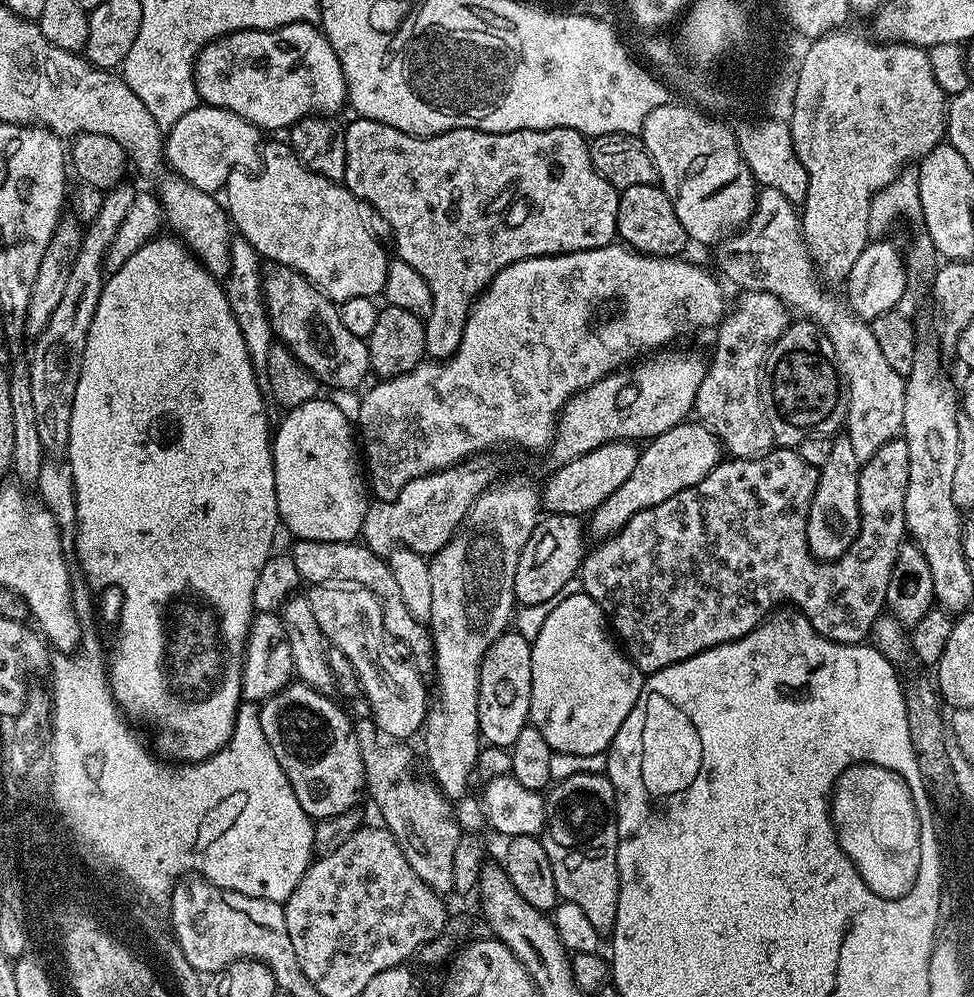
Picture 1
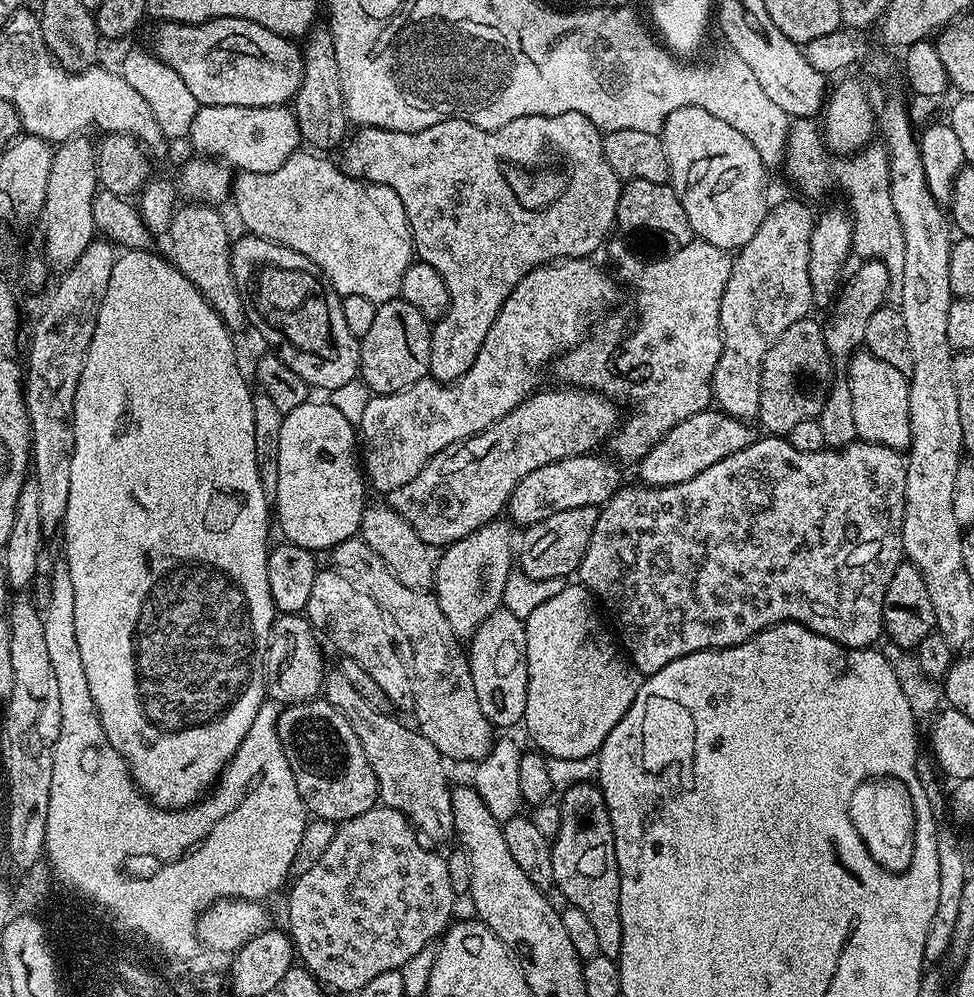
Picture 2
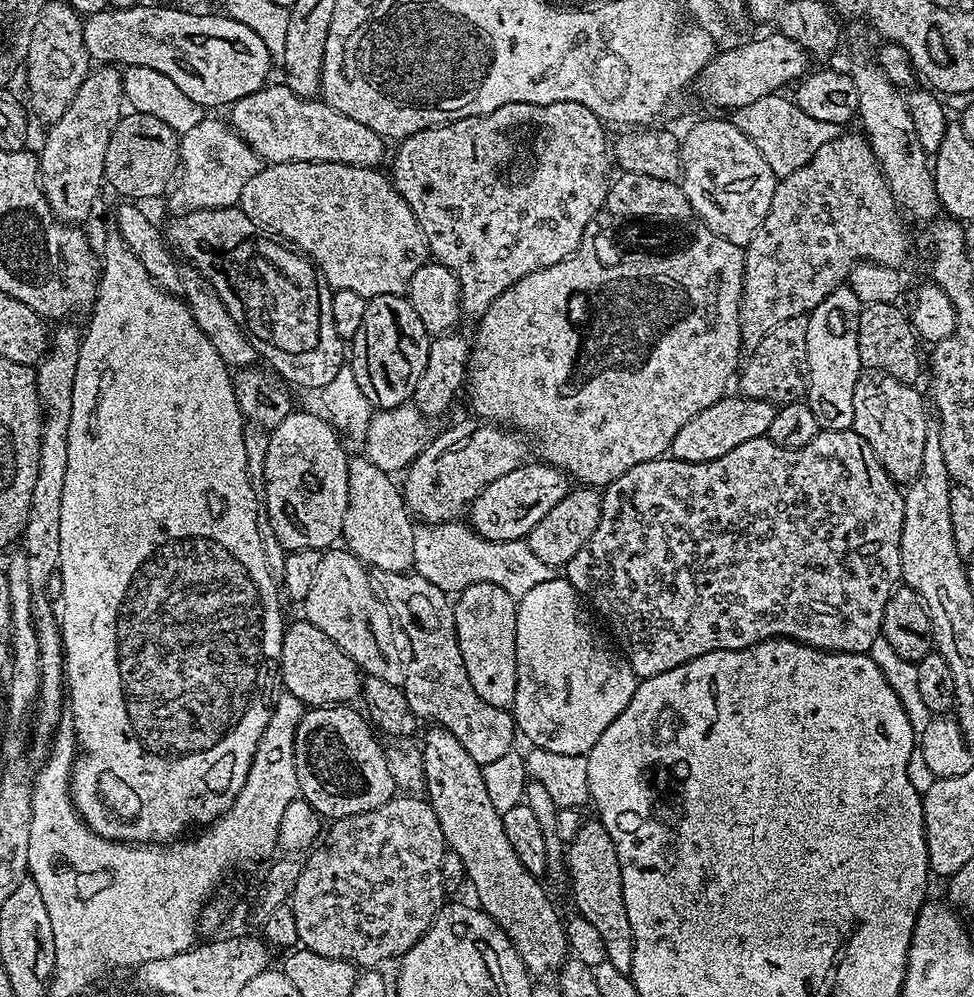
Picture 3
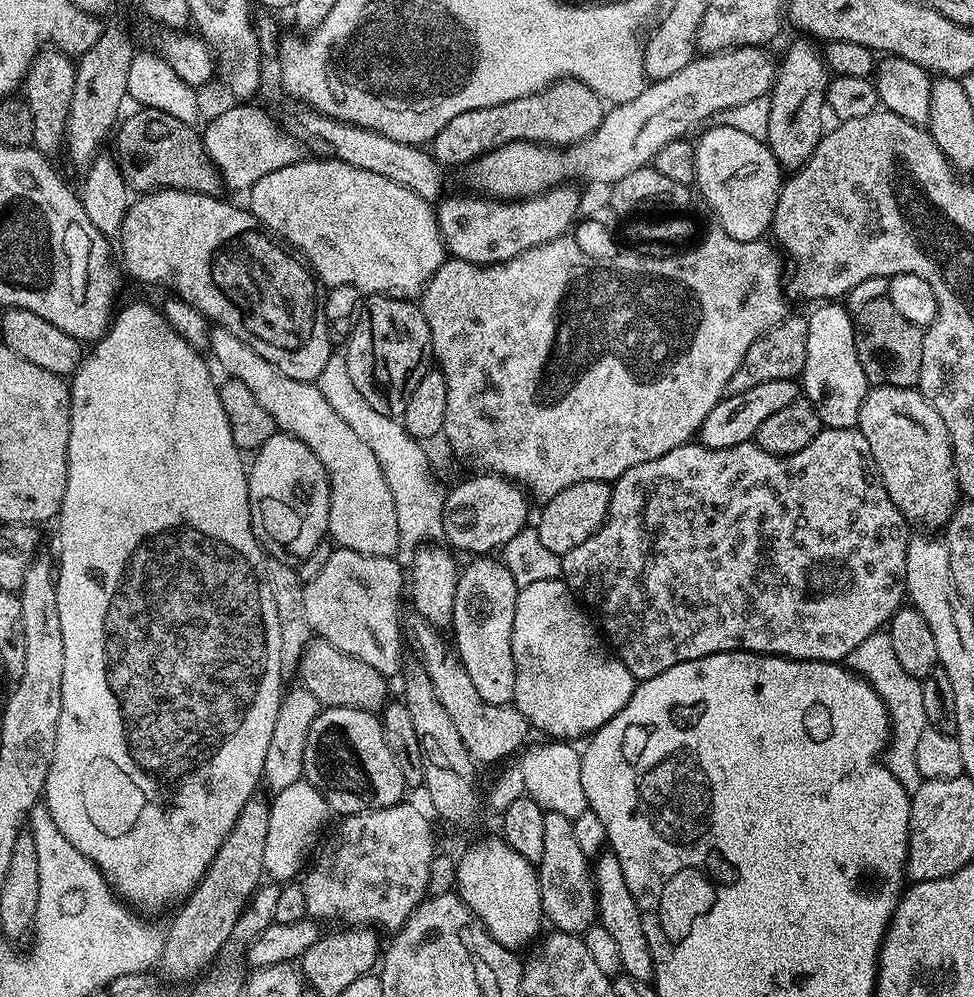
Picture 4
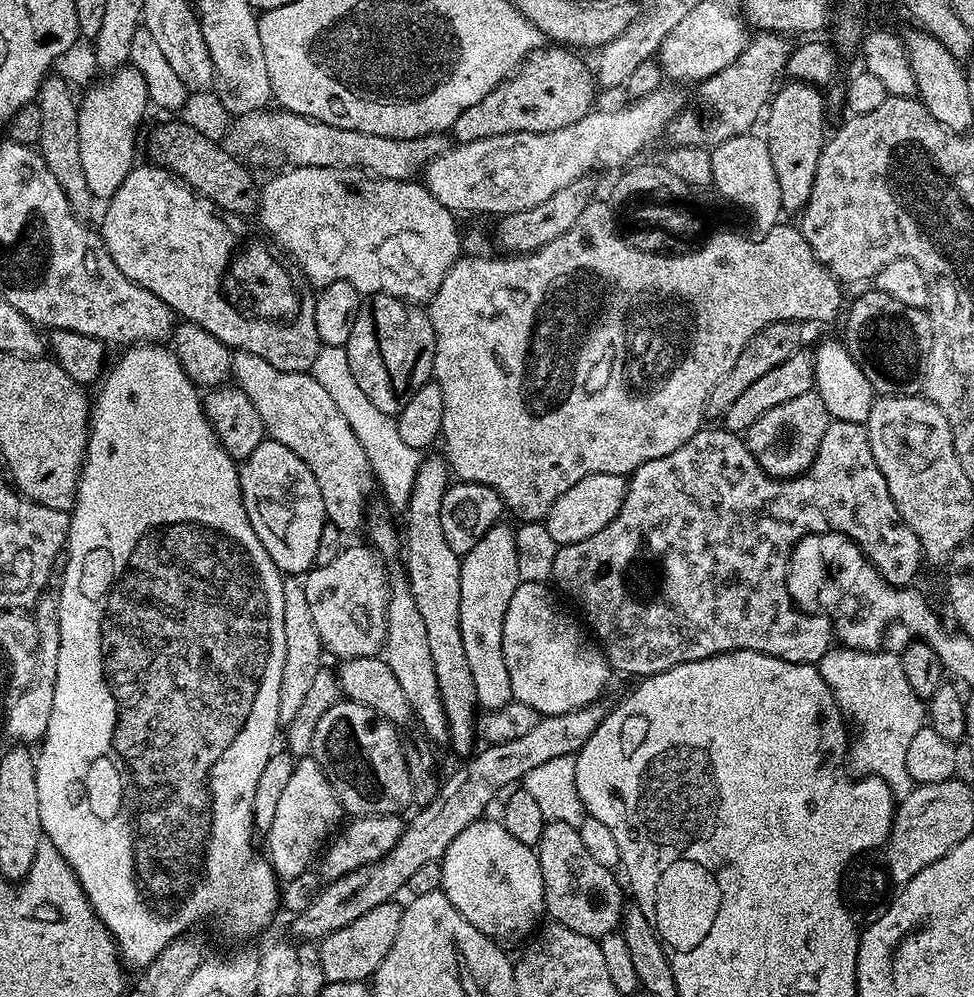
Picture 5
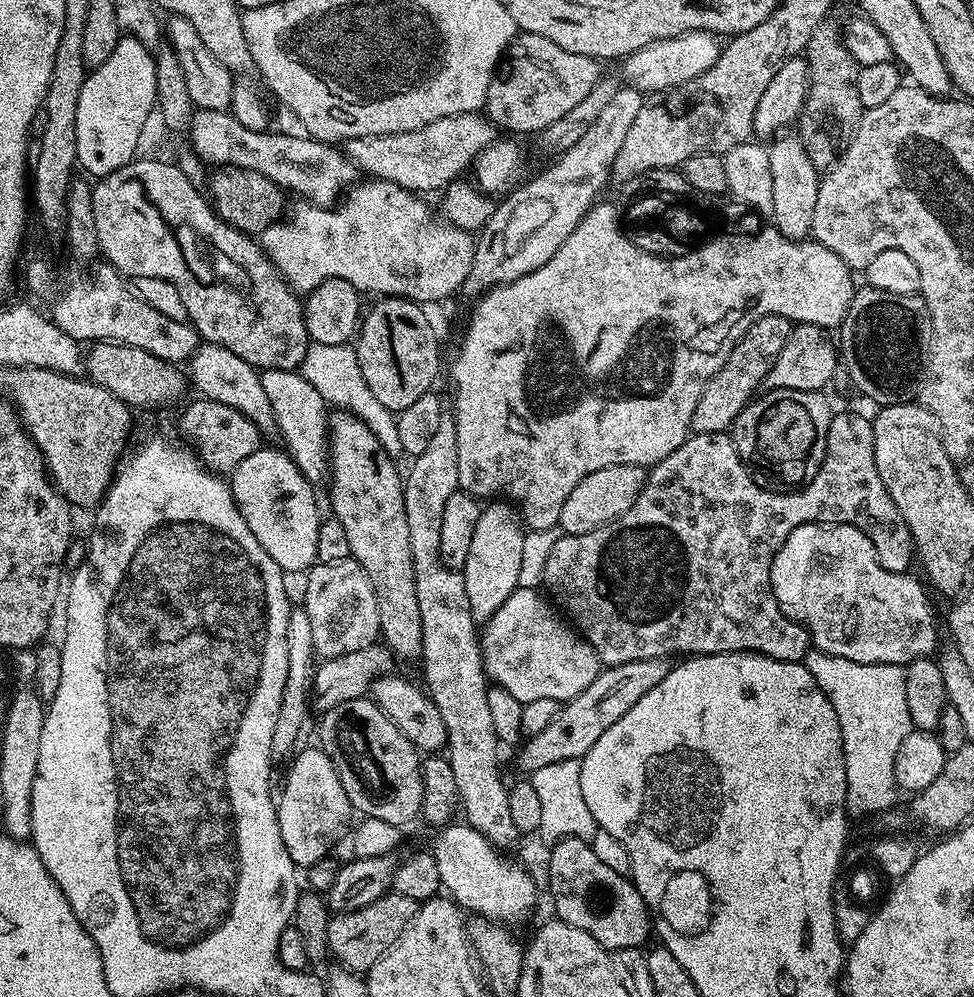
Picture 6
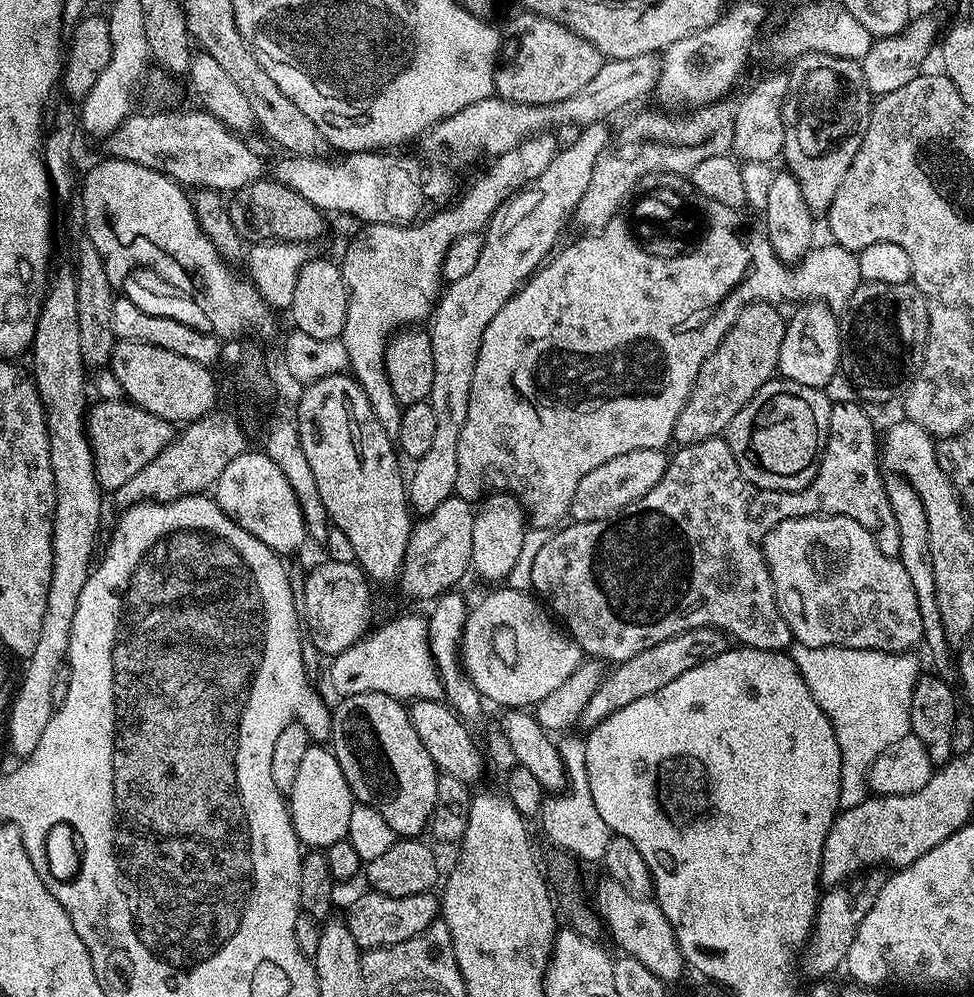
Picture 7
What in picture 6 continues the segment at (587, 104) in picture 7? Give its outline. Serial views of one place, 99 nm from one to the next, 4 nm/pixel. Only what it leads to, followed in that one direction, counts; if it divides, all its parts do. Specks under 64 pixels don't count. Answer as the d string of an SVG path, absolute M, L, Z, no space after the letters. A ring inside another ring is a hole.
M687 32L669 40L650 42L650 46L642 46L642 50L630 54L623 61L626 78L623 76L623 79L644 94L664 92L668 88L690 82L710 70L710 66L714 66L720 56L721 47L721 41L710 32ZM467 112L450 118L438 118L430 126L398 134L374 134L343 141L342 151L367 177L394 182L407 192L425 194L448 187L463 171L471 169L476 156L497 139L498 129L480 112Z

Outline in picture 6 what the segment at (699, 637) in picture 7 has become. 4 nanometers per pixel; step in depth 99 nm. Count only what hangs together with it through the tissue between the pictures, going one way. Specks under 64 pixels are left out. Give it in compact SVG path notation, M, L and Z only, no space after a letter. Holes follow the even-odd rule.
M667 656L642 658L638 662L622 662L605 667L596 675L594 682L582 690L582 694L557 707L554 718L546 722L544 729L527 737L519 745L521 748L516 764L524 771L521 773L531 774L542 770L542 766L554 766L554 762L583 760L590 746L594 746L594 742L598 742L598 738L602 738L602 734L606 734L606 730L610 730L610 726L614 726L614 722L618 722L618 718L622 718L630 706L634 706L634 702L650 694L650 690L654 690L654 686L658 686L658 682L670 674L672 667L673 661Z

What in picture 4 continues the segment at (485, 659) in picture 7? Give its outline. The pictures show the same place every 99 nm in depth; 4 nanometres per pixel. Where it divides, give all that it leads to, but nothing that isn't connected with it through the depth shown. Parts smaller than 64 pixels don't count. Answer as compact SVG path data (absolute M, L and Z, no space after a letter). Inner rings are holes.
M563 579L547 580L546 582L530 582L530 586L520 588L516 593L516 605L514 606L514 626L512 627L512 653L514 654L514 707L526 717L529 725L540 732L545 732L548 738L563 738L565 741L575 741L575 736L587 737L593 732L597 732L602 725L610 722L614 714L618 714L630 702L638 683L636 677L626 670L624 663L616 657L615 652L602 639L597 625L590 619L589 613L578 603L577 597L571 588L564 583Z

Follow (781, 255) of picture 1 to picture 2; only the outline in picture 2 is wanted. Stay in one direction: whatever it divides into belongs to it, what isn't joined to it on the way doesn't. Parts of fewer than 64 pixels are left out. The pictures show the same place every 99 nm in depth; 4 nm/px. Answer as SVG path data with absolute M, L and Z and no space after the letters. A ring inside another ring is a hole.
M856 354L847 361L846 383L854 406L854 426L857 437L869 444L884 444L888 448L907 450L912 446L912 427L906 418L908 410L908 380L890 362L882 362L867 354Z

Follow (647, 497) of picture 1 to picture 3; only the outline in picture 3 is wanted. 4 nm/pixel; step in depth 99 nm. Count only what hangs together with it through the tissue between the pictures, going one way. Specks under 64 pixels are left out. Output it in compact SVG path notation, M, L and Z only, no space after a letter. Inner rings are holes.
M725 394L714 406L706 406L702 414L694 414L678 435L670 449L673 460L682 462L710 462L714 458L722 458L722 454L730 454L734 446L742 446L742 442L750 442L750 438L767 436L770 422L774 422L777 405L768 400L759 400L739 394Z

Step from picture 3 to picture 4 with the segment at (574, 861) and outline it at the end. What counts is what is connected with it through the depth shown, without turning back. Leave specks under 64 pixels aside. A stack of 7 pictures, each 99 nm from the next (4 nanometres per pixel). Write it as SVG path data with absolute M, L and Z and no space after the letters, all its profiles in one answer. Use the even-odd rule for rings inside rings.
M605 850L595 857L592 878L596 886L596 914L598 922L613 937L618 946L618 958L623 975L639 980L652 980L652 955L646 942L646 930L642 930L642 918L626 886L626 874L622 874L622 862L610 850Z

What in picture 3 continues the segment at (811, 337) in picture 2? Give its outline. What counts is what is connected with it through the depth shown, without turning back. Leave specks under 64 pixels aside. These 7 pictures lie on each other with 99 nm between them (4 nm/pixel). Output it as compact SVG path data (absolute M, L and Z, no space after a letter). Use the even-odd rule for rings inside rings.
M803 316L798 318L790 318L786 322L782 322L778 326L774 326L774 330L770 330L770 334L766 334L762 338L762 342L758 342L756 348L751 349L749 360L743 361L742 367L738 372L738 384L740 380L739 395L749 396L750 398L758 398L759 400L768 400L771 404L783 406L785 404L797 403L808 391L808 358L806 356L806 326L807 319Z

